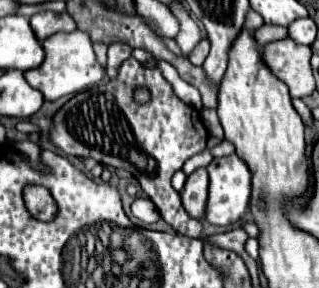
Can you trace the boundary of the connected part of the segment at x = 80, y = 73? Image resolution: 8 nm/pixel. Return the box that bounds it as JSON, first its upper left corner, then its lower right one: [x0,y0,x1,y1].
[25,30,105,100]

